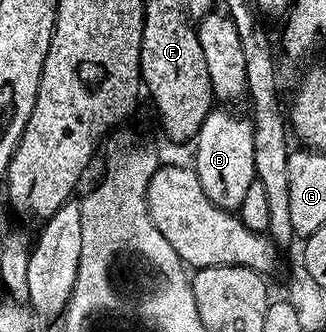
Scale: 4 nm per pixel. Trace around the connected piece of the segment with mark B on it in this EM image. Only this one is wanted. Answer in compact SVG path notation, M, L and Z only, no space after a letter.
M213 109L205 117L201 129L195 134L195 163L193 170L205 189L205 197L221 209L238 212L241 201L245 201L245 192L249 185L256 183L253 165L253 129L246 114L234 115L231 111Z

